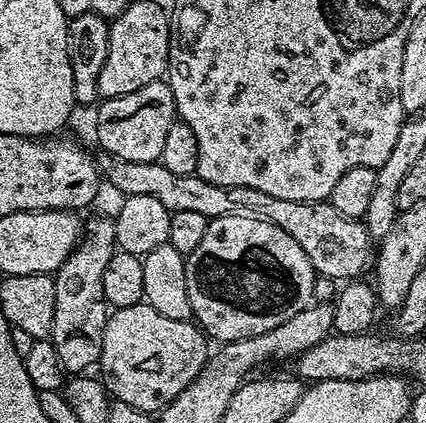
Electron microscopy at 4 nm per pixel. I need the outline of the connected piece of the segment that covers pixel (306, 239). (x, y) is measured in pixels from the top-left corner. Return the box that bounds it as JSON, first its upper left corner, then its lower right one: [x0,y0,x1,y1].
[98,153,374,281]

